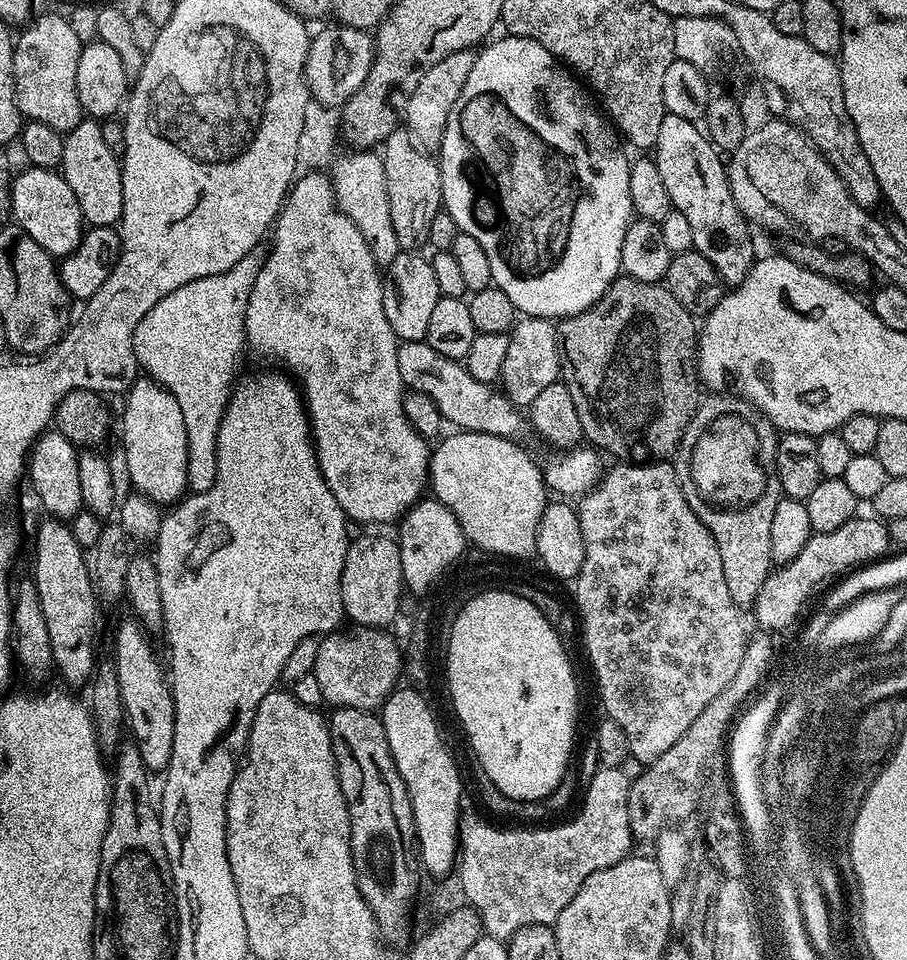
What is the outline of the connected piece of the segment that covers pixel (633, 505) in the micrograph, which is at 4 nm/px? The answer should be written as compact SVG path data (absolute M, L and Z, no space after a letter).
M648 462L652 464L616 464L612 469L605 471L600 479L596 481L596 487L588 489L578 500L578 511L580 513L580 521L582 522L582 542L586 546L586 558L582 562L582 570L576 575L574 587L576 587L576 608L580 611L578 615L578 628L584 632L584 648L588 651L588 660L592 663L592 672L596 675L596 684L600 687L600 700L604 703L607 719L618 722L618 726L622 726L622 730L626 734L626 742L631 756L641 762L651 762L656 760L662 754L666 754L666 750L670 750L670 746L674 746L674 742L678 742L678 738L682 738L682 734L686 734L686 724L690 724L690 718L694 718L694 694L698 694L698 690L710 690L710 682L714 686L720 686L721 690L726 690L730 686L730 682L734 678L735 671L738 670L736 665L742 662L744 657L744 645L746 643L746 635L744 636L744 624L740 621L741 611L737 608L730 598L730 590L726 587L726 574L722 574L722 554L718 554L718 546L714 542L714 538L710 534L710 530L706 530L706 526L698 518L698 514L694 514L694 510L690 510L690 502L686 502L686 498L682 494L682 486L676 477L676 469L668 462Z

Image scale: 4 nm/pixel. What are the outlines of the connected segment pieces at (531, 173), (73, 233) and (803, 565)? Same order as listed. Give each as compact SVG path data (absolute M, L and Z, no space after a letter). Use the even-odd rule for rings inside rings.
M508 34L505 37L505 40L493 39L487 46L479 49L470 76L462 86L461 93L458 94L457 101L454 102L446 118L444 136L438 147L438 163L444 195L442 204L453 216L459 231L472 235L482 245L482 250L486 250L486 259L490 261L492 283L502 290L502 294L506 294L506 298L510 298L510 302L514 302L517 313L549 318L573 316L596 304L598 298L602 298L606 289L615 282L617 276L621 275L622 238L626 238L626 230L634 219L630 202L630 170L628 169L630 160L629 157L624 157L624 152L620 149L622 140L617 129L609 123L605 113L594 103L585 85L557 60L554 54L550 54L546 46L521 36Z
M31 166L25 169L25 172L17 171L12 182L12 216L15 223L54 258L69 256L86 231L84 215L82 210L78 210L74 190L70 190L59 171Z
M857 514L851 520L842 522L838 530L813 532L806 546L802 546L802 550L794 558L790 558L785 564L773 567L766 582L762 582L762 590L758 590L754 605L756 620L764 627L761 629L777 634L776 632L782 631L783 628L790 627L803 614L804 607L820 591L821 595L829 586L835 585L840 577L847 576L855 568L873 564L875 560L889 555L887 523L883 519L868 516Z

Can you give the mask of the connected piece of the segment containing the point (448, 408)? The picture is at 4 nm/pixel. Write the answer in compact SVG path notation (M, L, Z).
M410 340L397 347L398 370L405 385L411 391L421 392L434 398L434 406L444 415L449 425L466 432L481 432L495 436L515 437L520 428L522 412L505 396L499 387L474 378L459 360L446 358L438 354L424 340Z

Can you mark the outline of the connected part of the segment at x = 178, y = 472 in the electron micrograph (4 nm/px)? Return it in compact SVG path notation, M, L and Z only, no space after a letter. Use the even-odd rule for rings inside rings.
M151 378L133 380L123 400L124 421L120 424L120 436L124 439L122 447L126 452L132 487L156 505L175 505L189 487L188 439L182 410L173 396Z

